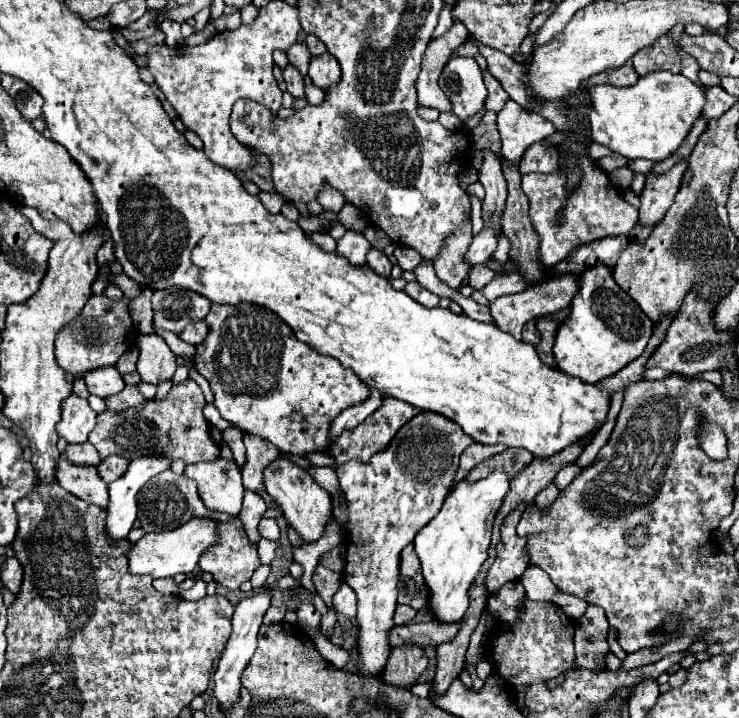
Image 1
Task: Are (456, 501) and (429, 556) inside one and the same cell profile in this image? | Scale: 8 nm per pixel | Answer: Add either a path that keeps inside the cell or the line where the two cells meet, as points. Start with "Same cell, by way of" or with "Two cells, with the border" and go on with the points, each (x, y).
Same cell, by way of (433, 556)

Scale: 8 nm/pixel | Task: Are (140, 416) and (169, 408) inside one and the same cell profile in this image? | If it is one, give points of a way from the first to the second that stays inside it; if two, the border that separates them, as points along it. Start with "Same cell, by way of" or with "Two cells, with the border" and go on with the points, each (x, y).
Same cell, by way of (168, 407)

